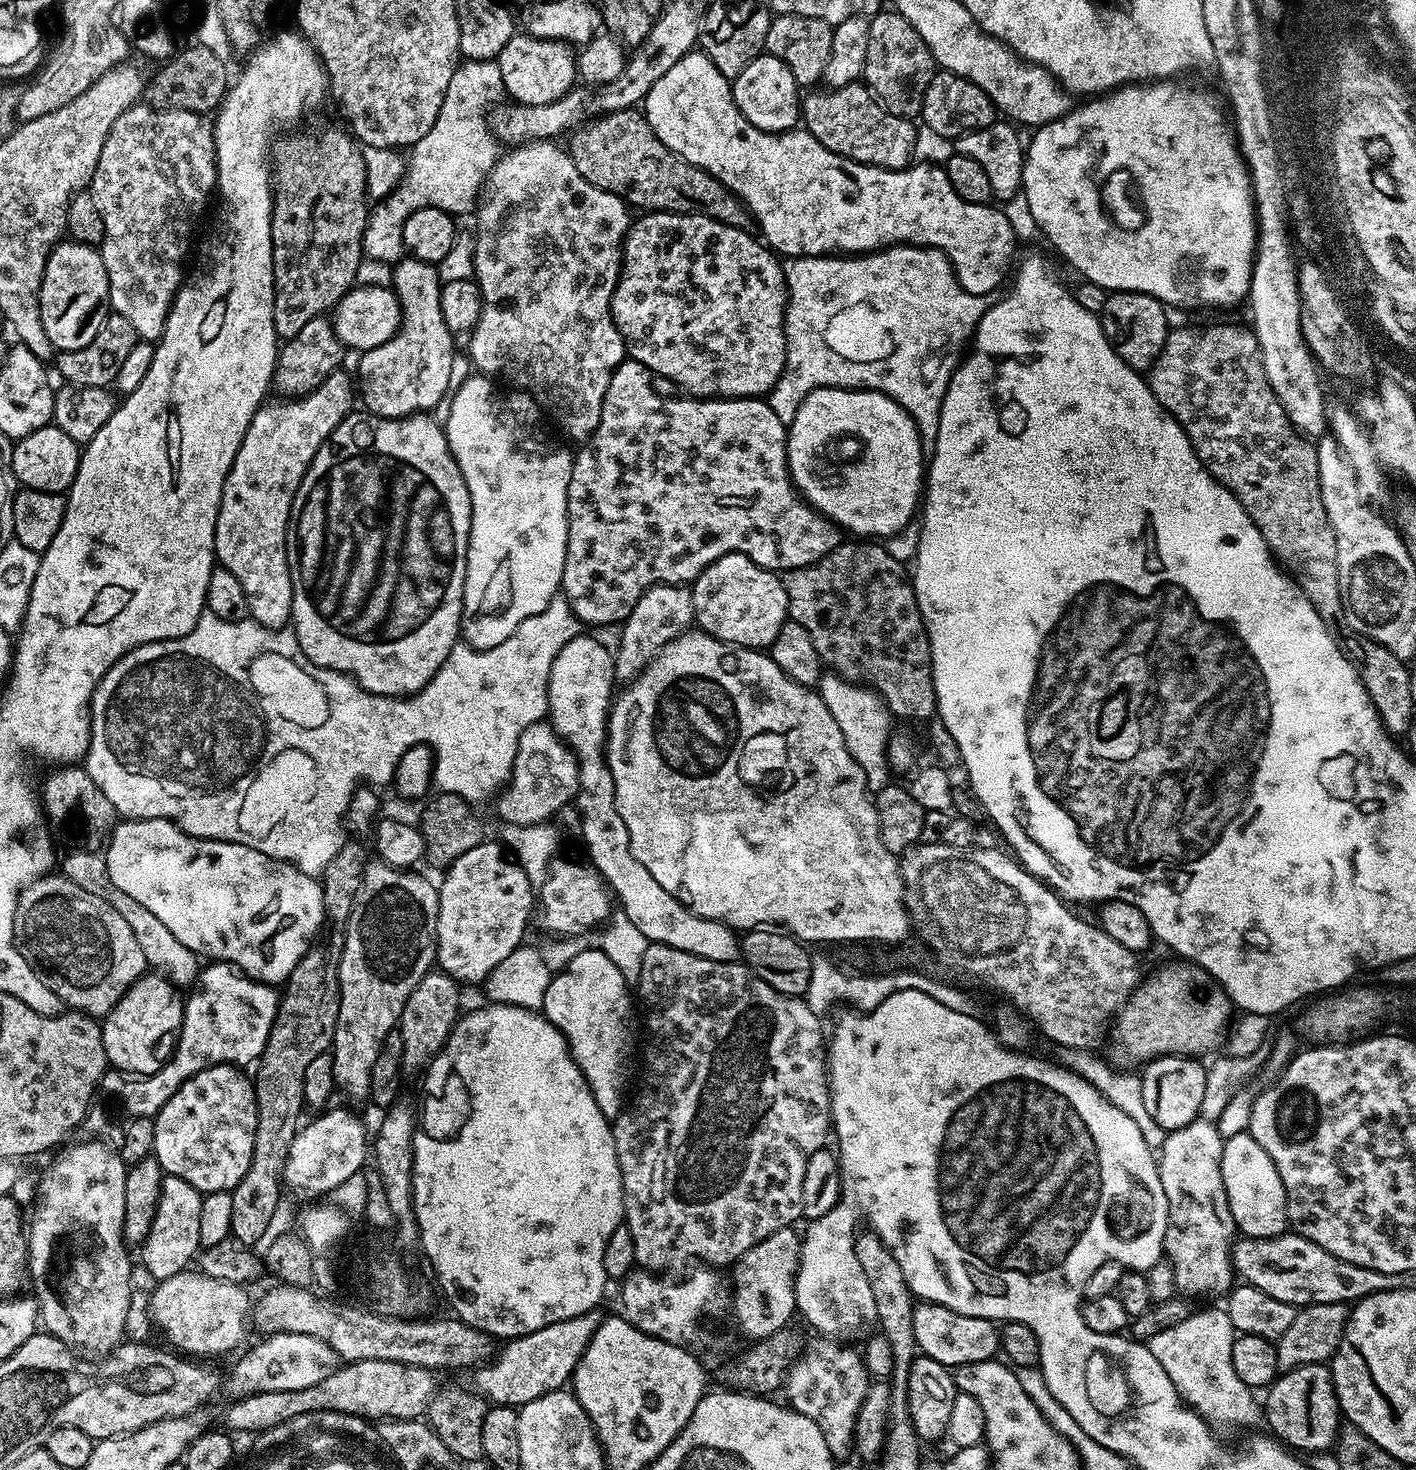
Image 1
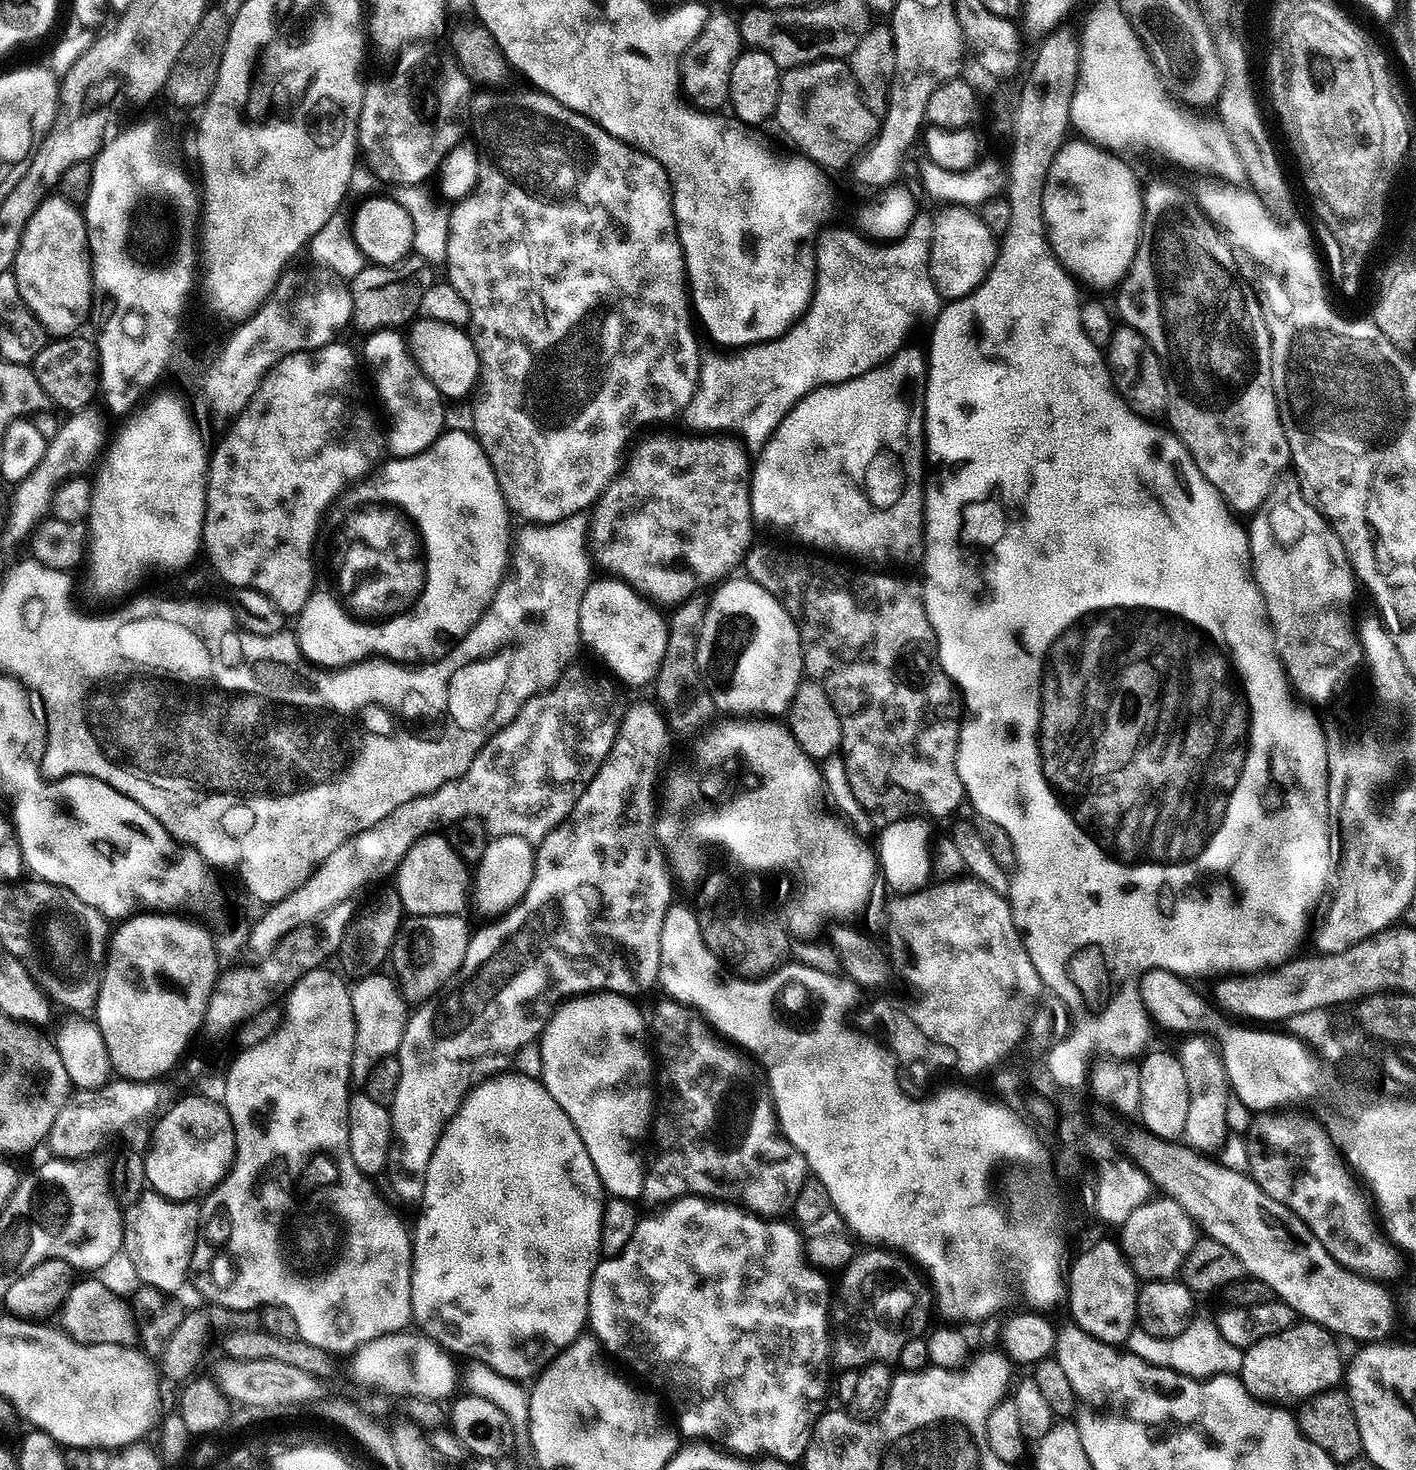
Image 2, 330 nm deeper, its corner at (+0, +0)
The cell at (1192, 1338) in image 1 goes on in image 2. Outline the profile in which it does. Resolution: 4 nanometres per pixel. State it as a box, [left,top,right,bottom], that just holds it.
[1126,1319,1244,1378]

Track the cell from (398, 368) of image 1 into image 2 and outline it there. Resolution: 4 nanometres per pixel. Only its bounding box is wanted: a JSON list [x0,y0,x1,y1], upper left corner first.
[362,330,445,458]

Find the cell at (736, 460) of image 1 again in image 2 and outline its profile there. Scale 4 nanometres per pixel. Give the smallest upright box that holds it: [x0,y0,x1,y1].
[590,434,754,606]

